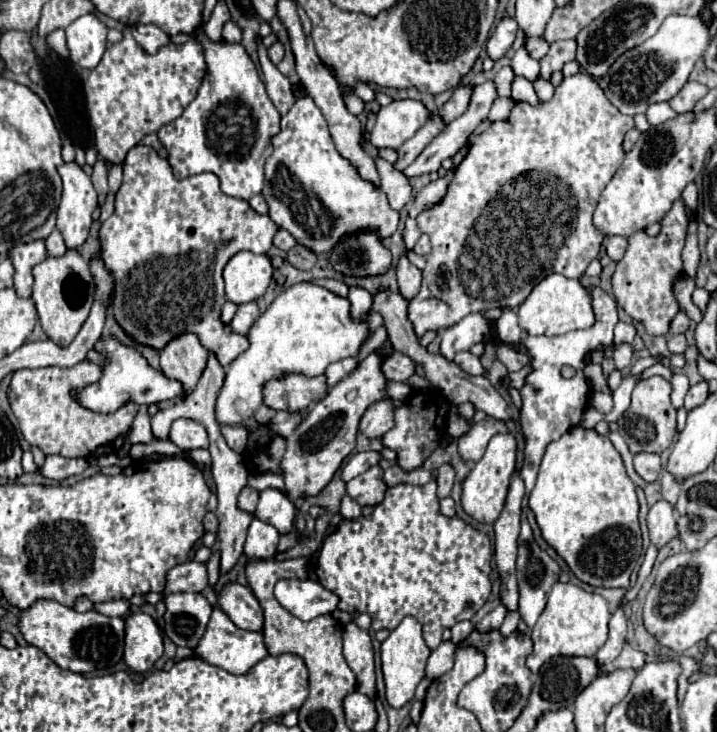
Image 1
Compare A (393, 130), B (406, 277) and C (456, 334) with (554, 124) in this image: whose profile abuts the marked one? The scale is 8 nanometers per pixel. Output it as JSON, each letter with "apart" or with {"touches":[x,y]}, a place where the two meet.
{"A":"apart","B":{"touches":[420,285]},"C":{"touches":[460,320]}}

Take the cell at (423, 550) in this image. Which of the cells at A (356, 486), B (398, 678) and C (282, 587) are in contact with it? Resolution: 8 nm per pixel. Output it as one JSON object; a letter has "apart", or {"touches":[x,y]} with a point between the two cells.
{"A":{"touches":[382,498]},"B":{"touches":[419,624]},"C":{"touches":[327,589]}}

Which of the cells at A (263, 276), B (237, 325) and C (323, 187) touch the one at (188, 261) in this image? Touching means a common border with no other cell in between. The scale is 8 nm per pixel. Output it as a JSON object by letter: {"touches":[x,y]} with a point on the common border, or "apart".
{"A":{"touches":[229,260]},"B":{"touches":[235,332]},"C":{"touches":[273,221]}}

